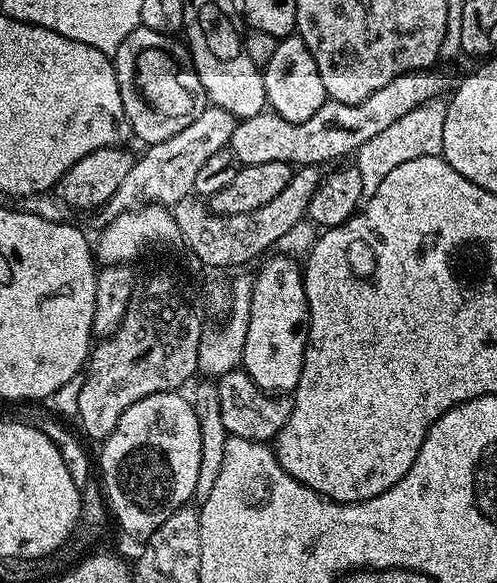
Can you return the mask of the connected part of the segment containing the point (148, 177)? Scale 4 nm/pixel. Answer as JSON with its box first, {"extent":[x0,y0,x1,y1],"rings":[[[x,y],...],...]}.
{"extent":[99,105,239,223],"rings":[[[209,105],[198,113],[195,123],[183,127],[179,135],[171,135],[171,139],[163,139],[163,143],[148,146],[142,157],[138,156],[133,162],[131,171],[127,171],[127,179],[119,183],[119,191],[111,195],[106,205],[102,205],[99,216],[109,223],[116,222],[120,213],[136,210],[142,203],[156,203],[172,207],[179,199],[190,196],[195,187],[195,178],[203,163],[215,155],[215,151],[228,146],[231,135],[239,123],[238,118],[232,117],[218,105]]]}

